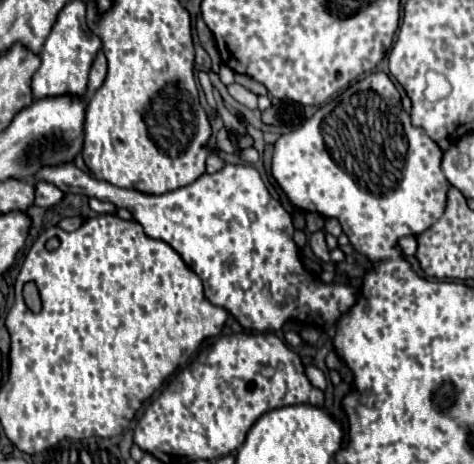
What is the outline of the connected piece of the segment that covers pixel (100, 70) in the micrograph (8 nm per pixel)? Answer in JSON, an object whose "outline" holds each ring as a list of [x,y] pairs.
{"outline":[[[99,51],[91,65],[91,73],[89,73],[89,95],[93,95],[101,87],[101,83],[105,81],[105,75],[107,75],[107,59]]]}

